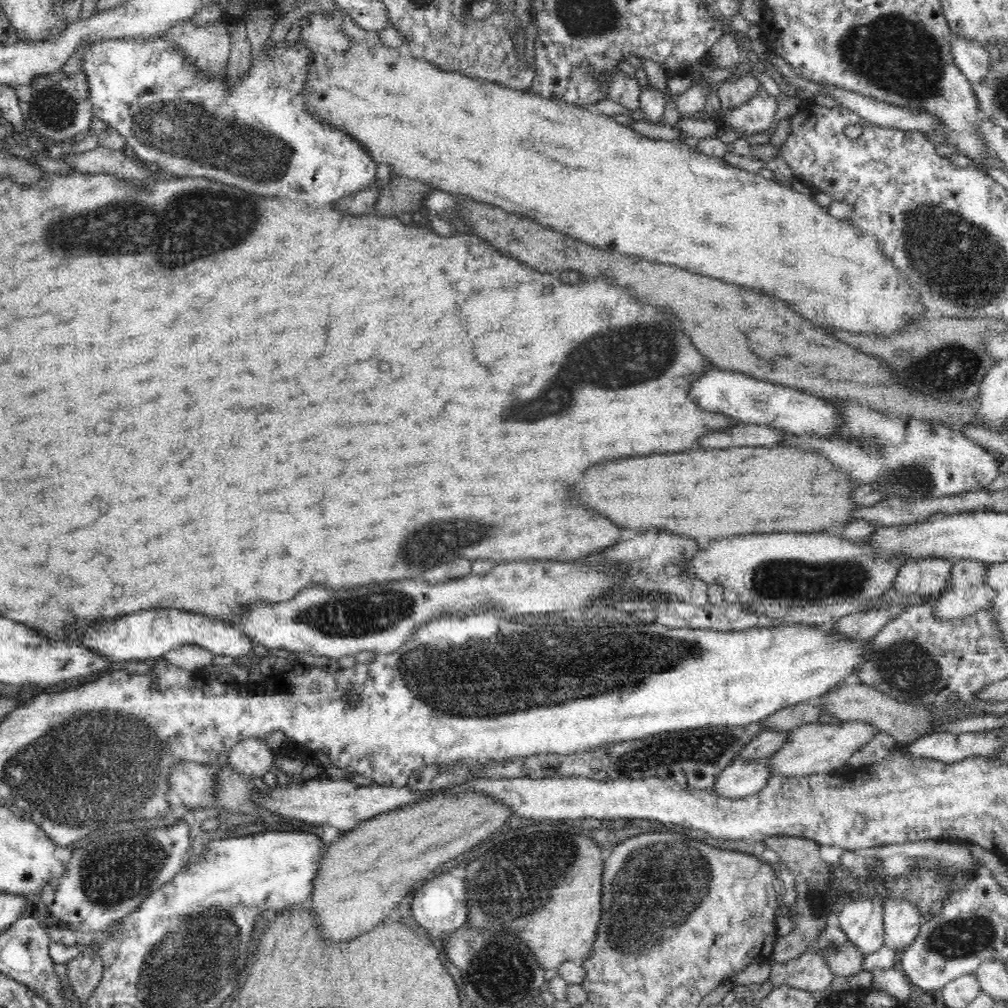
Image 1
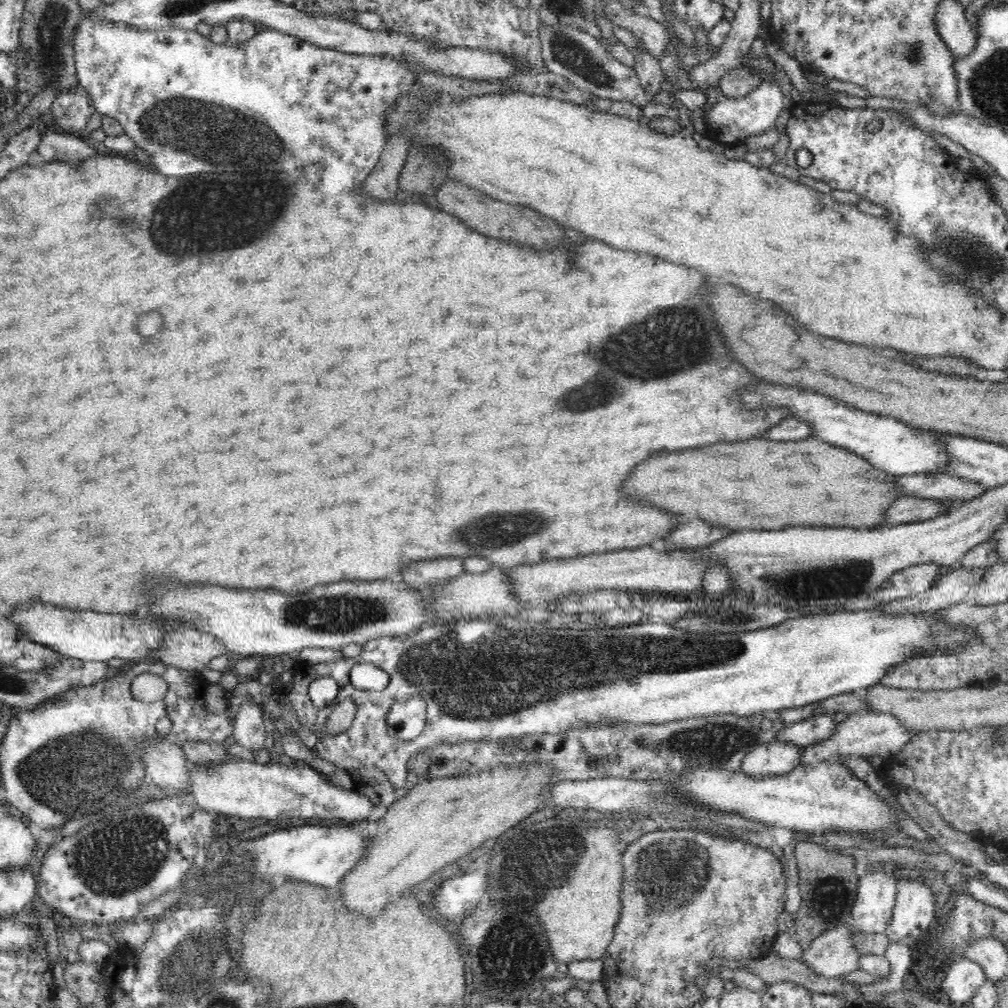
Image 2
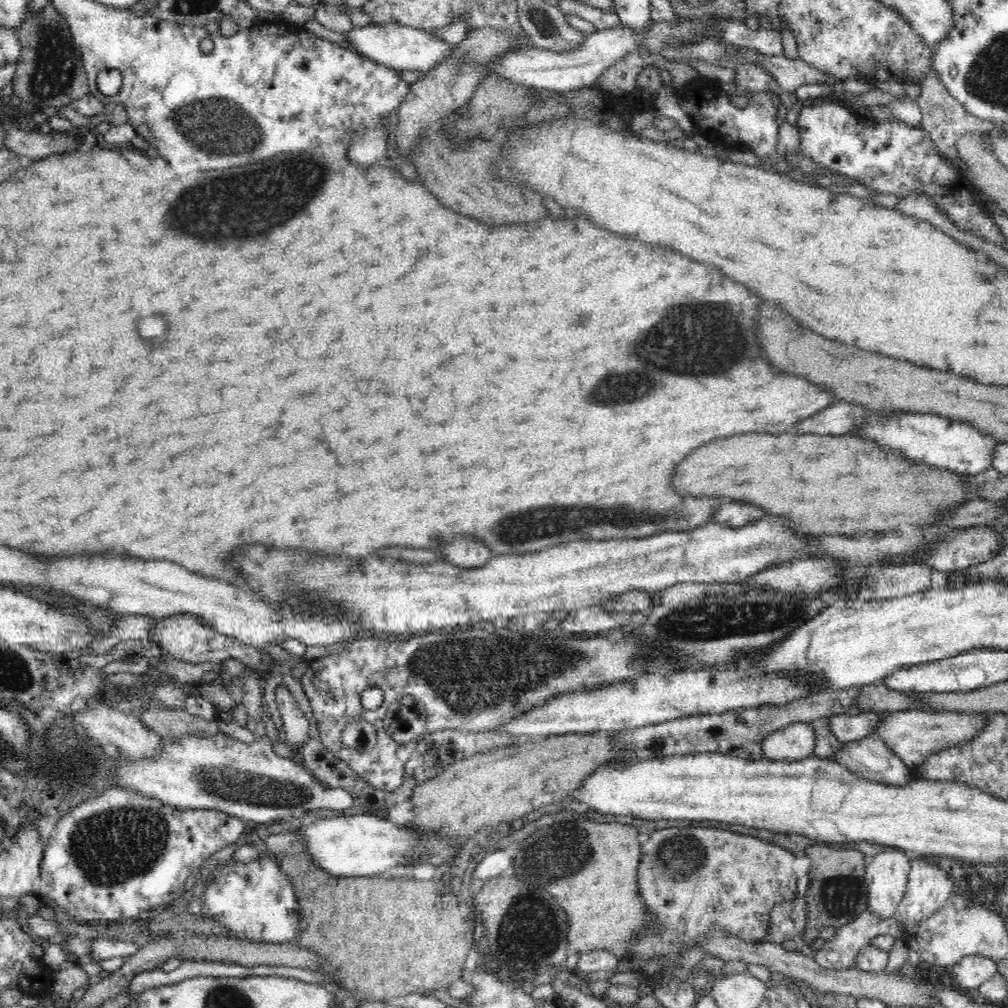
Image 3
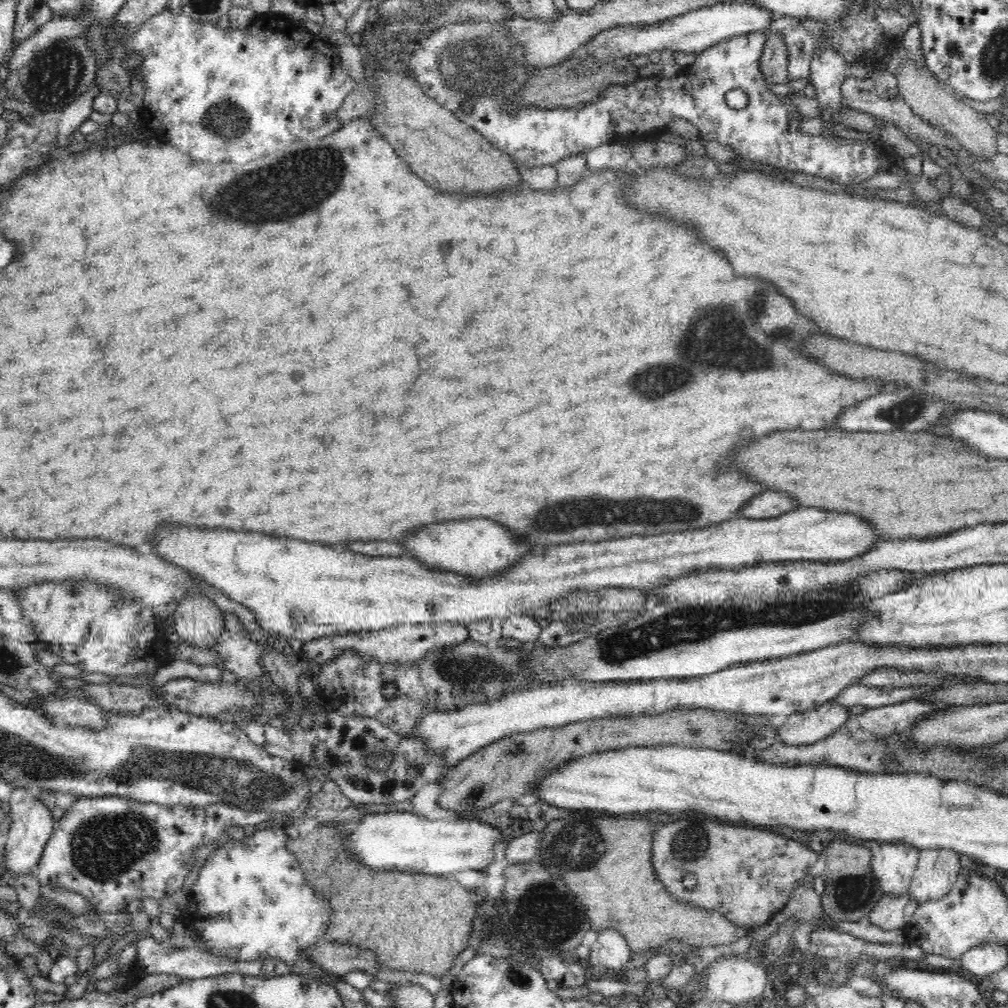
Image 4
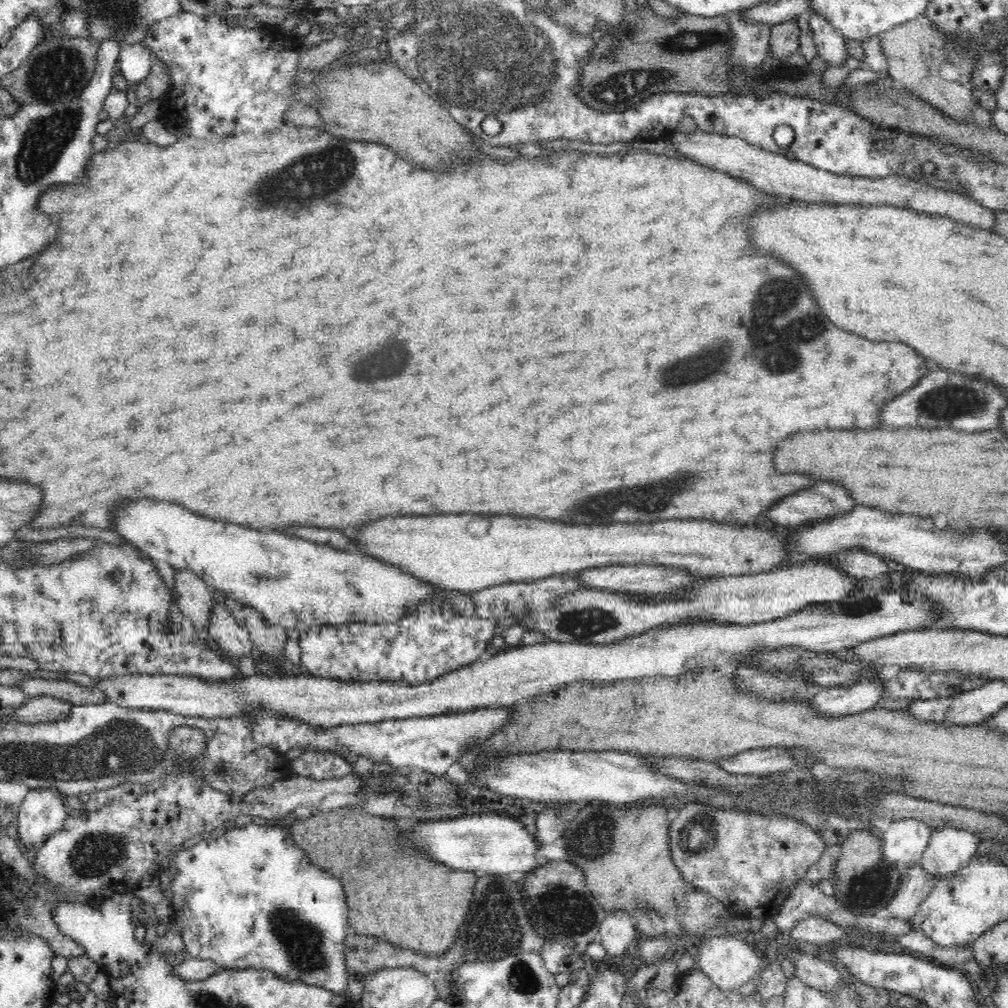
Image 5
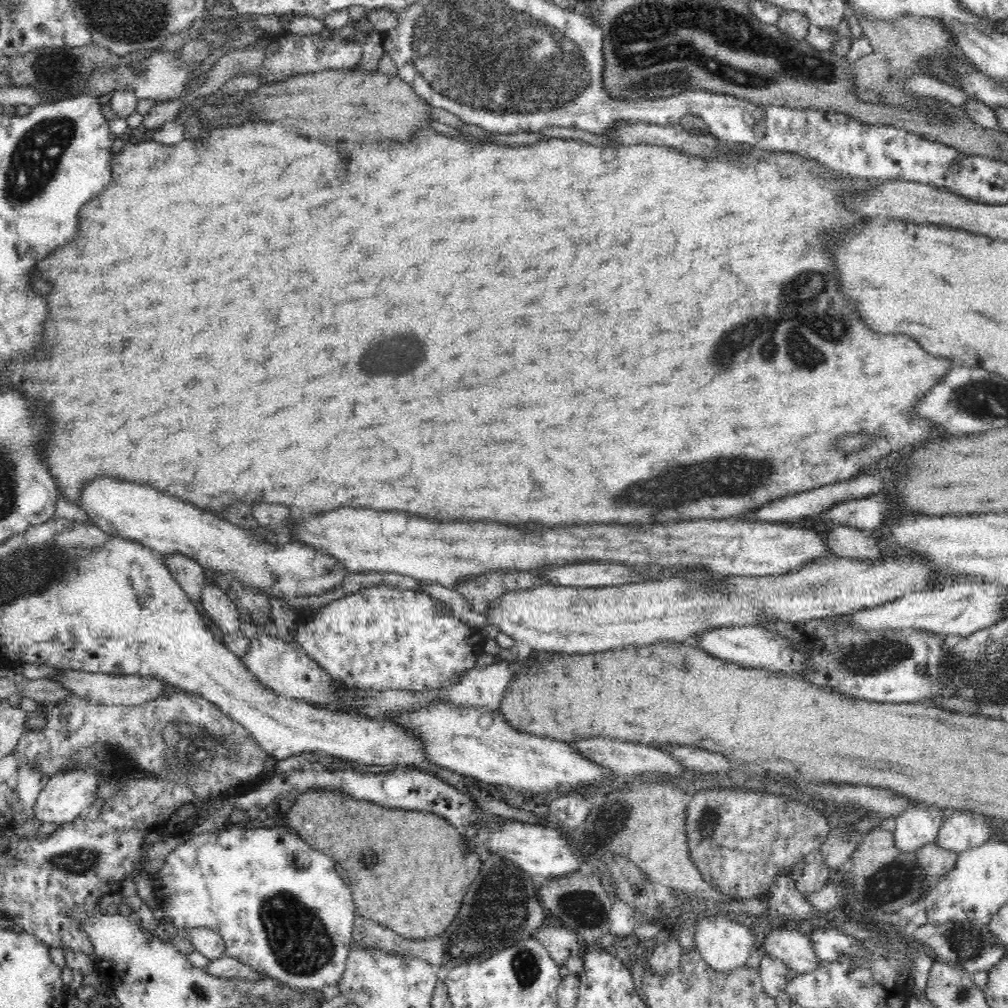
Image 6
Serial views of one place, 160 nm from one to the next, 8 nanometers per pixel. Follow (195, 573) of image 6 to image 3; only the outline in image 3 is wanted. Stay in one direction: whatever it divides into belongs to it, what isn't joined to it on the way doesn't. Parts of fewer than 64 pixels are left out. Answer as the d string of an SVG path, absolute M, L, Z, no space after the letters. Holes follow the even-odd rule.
M183 614L154 619L152 628L148 632L148 638L156 642L161 648L161 652L166 654L170 660L176 659L184 663L198 665L205 662L218 664L218 662L234 659L240 661L246 665L246 668L256 672L261 677L268 675L264 670L261 670L260 651L206 627L200 617Z

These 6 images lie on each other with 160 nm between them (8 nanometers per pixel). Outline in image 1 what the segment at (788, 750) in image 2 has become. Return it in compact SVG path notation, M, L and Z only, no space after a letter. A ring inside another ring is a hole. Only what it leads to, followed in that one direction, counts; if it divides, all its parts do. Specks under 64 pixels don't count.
M766 757L755 761L734 761L716 776L711 790L722 798L734 800L760 792L771 777L766 764Z

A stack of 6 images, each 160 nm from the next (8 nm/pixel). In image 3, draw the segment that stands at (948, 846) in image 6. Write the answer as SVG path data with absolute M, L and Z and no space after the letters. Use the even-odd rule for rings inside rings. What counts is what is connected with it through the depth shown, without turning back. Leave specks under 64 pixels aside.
M913 856L906 892L892 917L906 932L908 927L917 925L934 911L940 910L952 896L954 888L948 871Z

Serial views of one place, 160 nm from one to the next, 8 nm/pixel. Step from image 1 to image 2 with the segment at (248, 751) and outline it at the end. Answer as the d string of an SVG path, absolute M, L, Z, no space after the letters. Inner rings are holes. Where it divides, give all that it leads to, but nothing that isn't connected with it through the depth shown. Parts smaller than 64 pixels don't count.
M254 704L242 705L235 718L233 730L235 746L242 746L252 754L264 750L264 740L267 734L265 723L262 709L258 709Z

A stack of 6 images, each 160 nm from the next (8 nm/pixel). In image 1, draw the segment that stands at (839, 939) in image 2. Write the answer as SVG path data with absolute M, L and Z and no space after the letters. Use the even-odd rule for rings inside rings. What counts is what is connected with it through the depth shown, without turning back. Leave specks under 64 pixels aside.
M805 951L798 958L785 963L769 962L772 990L786 985L812 993L826 990L834 980L824 956L814 951Z

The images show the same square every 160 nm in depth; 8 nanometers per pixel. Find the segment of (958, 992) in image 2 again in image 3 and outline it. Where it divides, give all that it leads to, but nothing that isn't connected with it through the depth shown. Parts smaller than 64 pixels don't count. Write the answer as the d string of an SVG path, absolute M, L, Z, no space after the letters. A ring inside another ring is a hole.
M980 955L964 956L950 968L953 986L962 993L989 981L998 970L996 962Z

